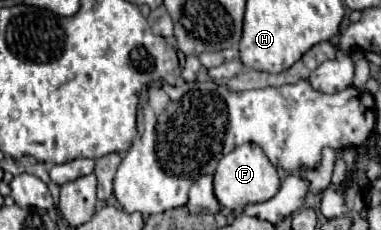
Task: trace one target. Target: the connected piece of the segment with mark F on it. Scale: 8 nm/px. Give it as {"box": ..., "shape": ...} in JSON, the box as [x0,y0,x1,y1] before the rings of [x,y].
{"box":[215,144,281,210],"shape":[[[243,144],[231,154],[223,156],[215,172],[215,196],[219,204],[227,210],[245,208],[247,204],[257,204],[273,198],[279,192],[281,180],[277,168],[269,162],[265,152],[257,144]]]}

